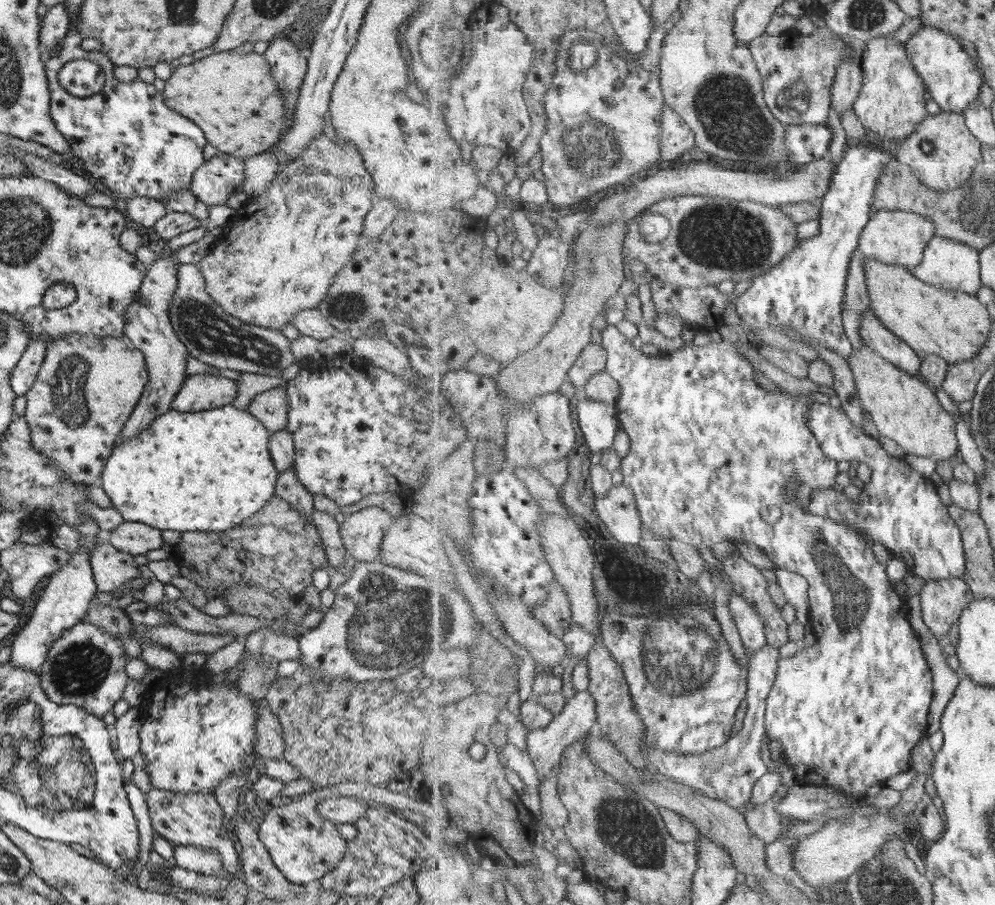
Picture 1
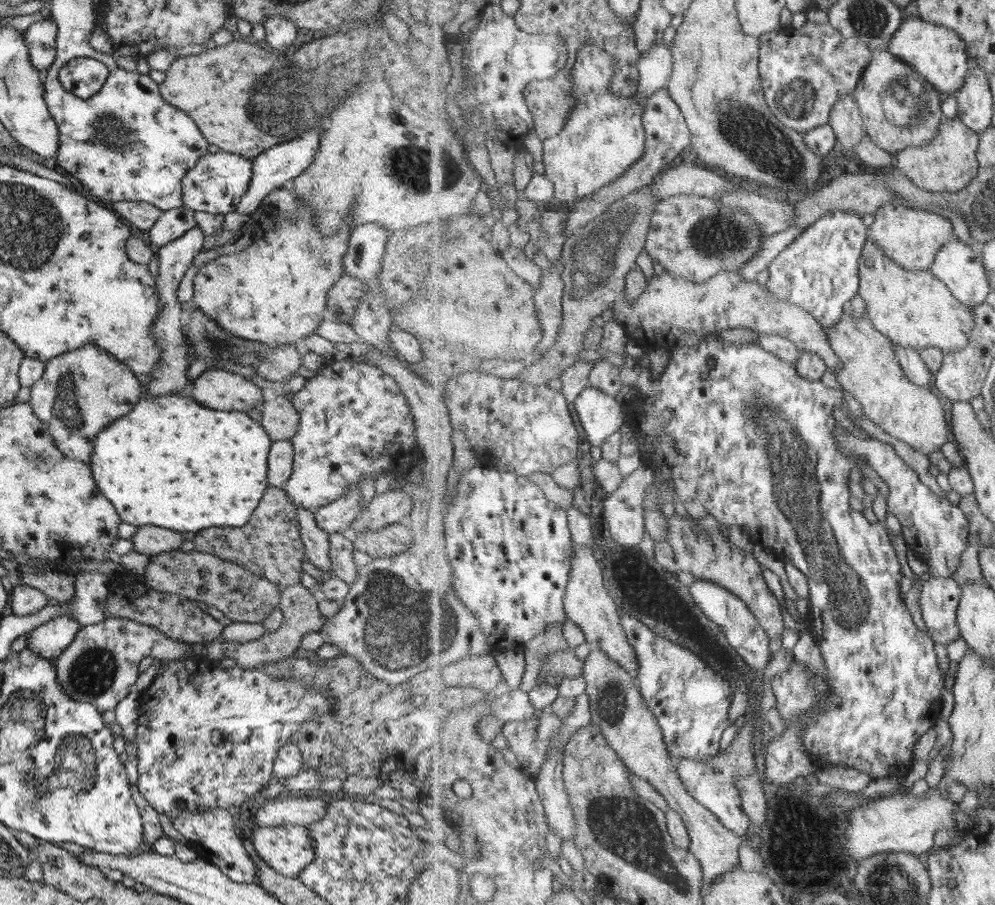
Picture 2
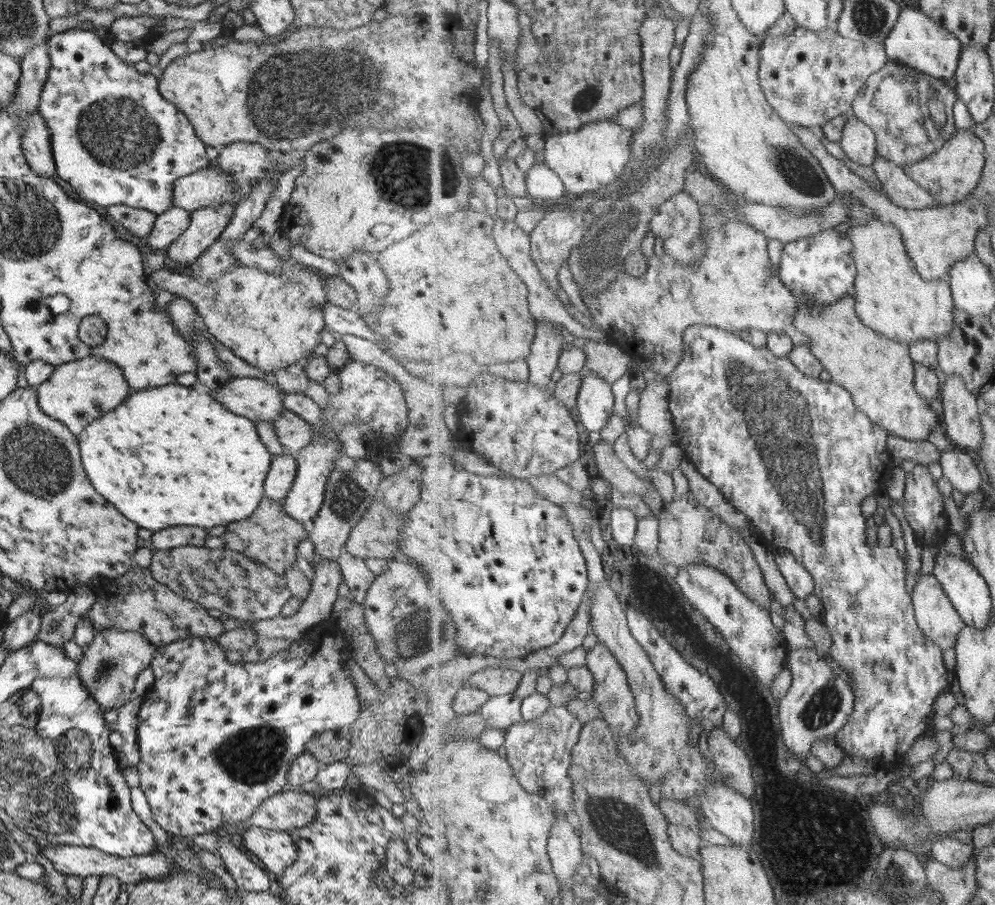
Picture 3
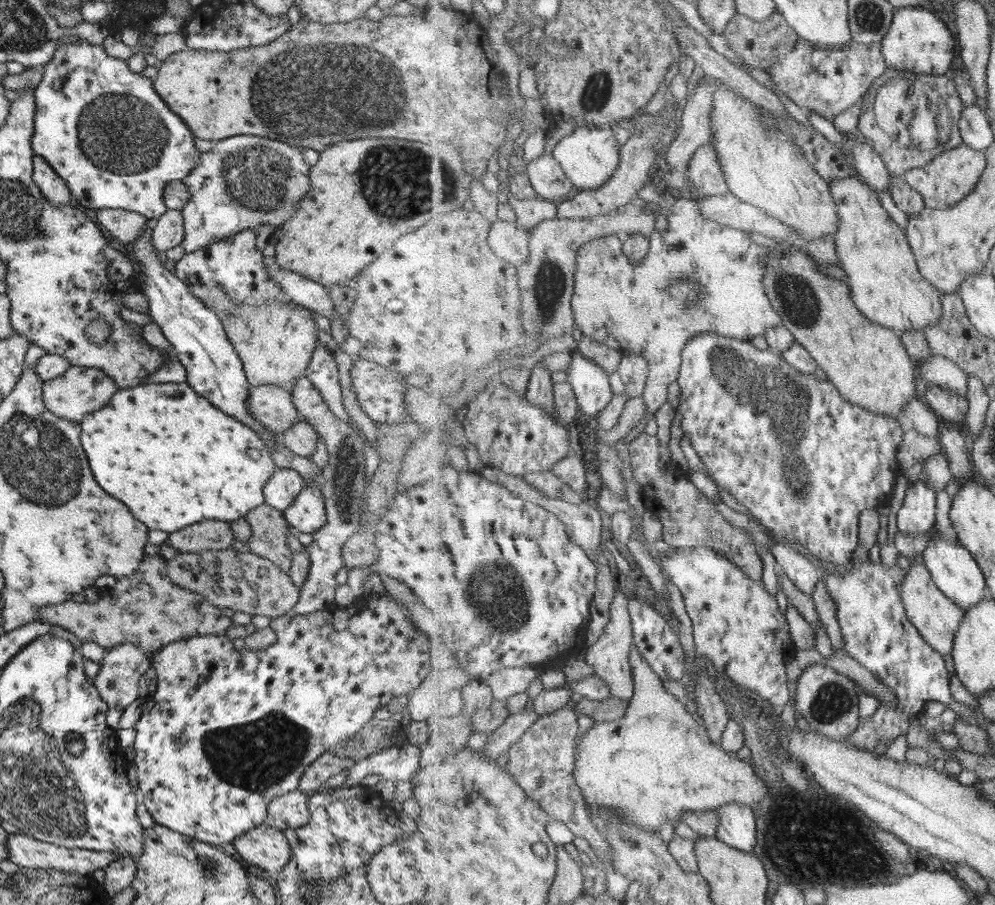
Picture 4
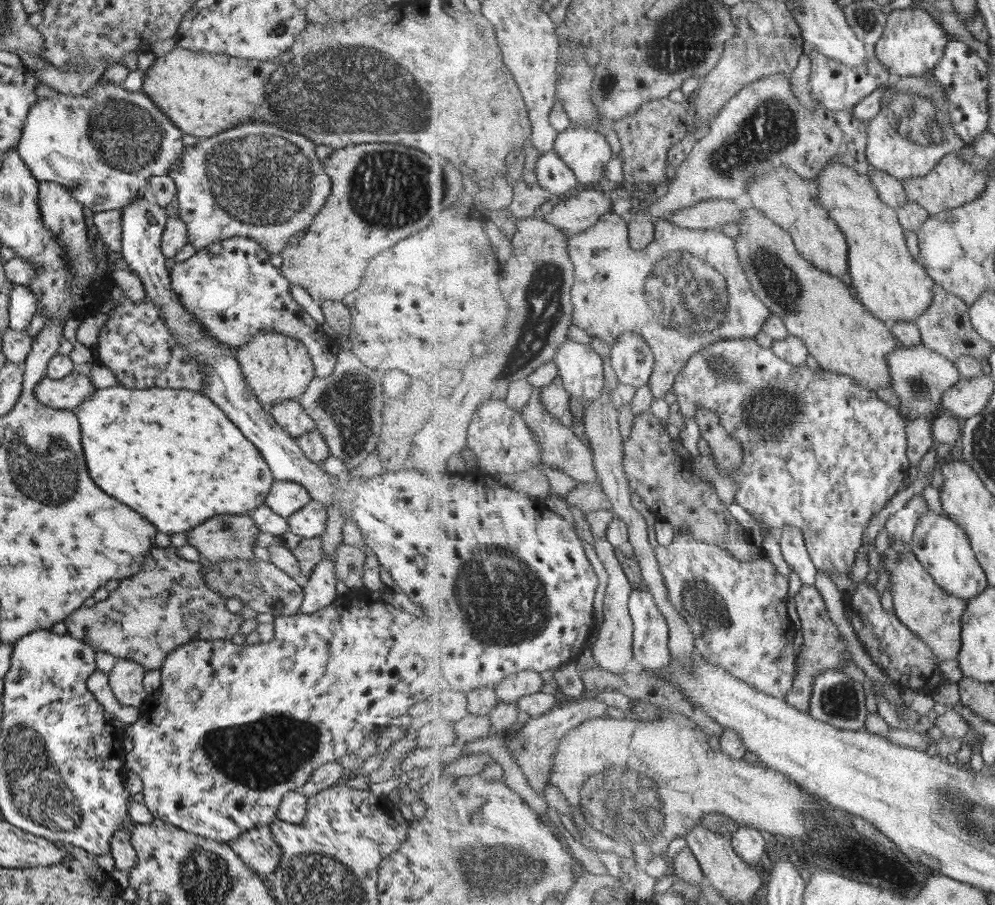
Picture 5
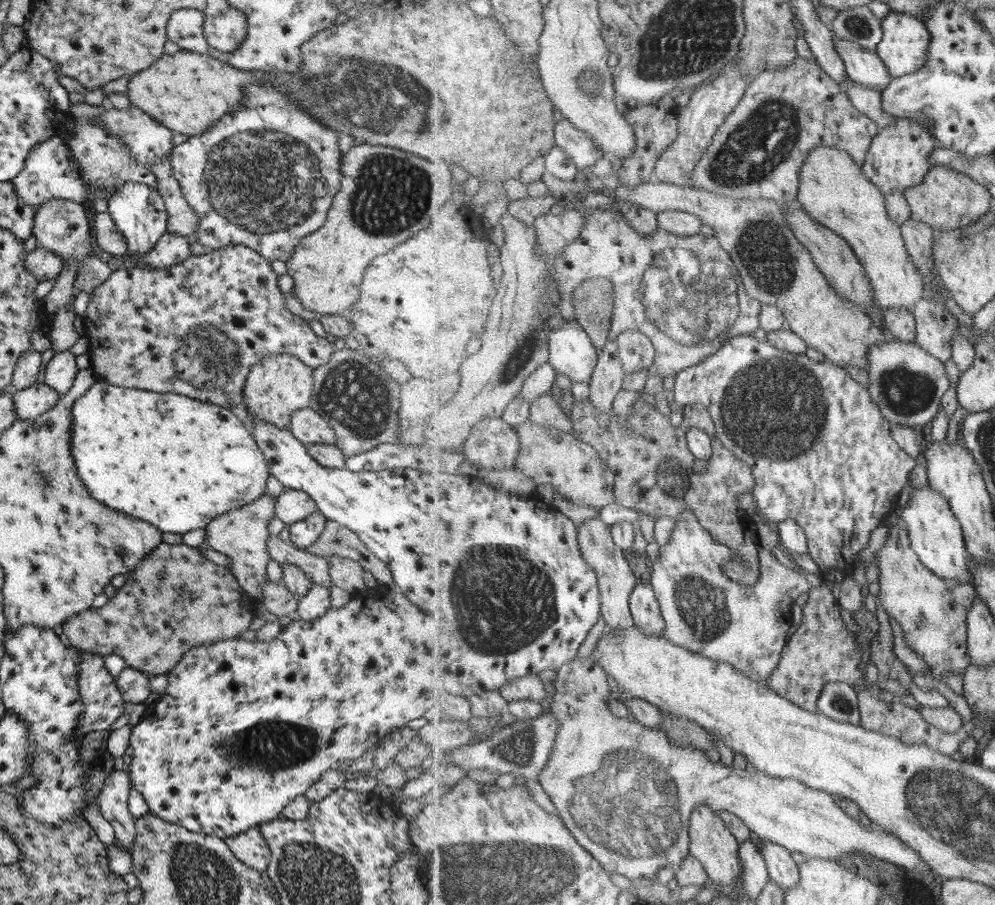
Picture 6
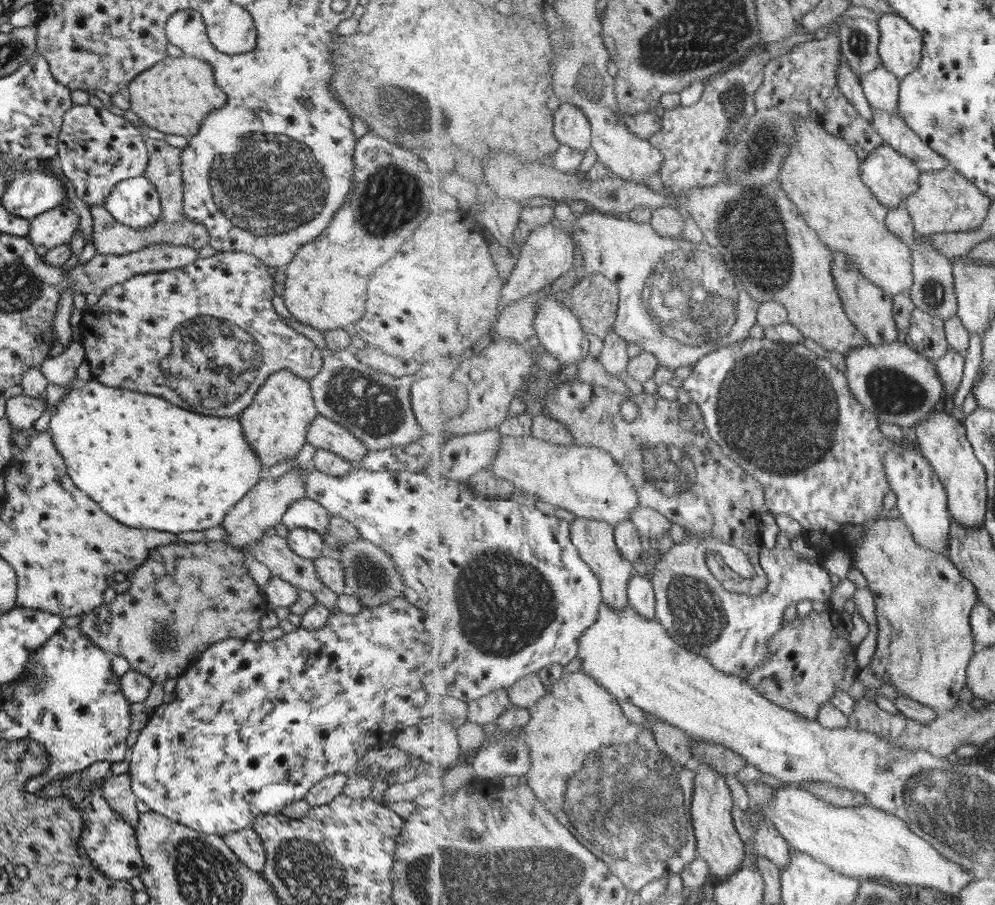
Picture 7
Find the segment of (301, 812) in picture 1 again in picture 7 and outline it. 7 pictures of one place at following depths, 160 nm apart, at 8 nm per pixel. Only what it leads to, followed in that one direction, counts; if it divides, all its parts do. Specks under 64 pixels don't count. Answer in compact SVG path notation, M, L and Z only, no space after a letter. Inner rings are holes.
M251 828L225 834L222 842L249 870L259 873L263 868L265 853L261 840Z

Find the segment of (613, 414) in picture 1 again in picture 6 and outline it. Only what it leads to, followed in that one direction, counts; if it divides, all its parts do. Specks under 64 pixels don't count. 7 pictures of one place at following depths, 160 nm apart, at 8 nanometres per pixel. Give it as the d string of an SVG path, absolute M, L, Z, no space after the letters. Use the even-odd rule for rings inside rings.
M578 320L564 321L549 336L550 363L572 382L589 384L599 354L588 332Z

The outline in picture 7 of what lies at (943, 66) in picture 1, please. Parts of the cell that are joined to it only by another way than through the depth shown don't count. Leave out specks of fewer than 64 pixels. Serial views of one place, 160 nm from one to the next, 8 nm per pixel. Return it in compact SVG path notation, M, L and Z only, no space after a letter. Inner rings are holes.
M896 13L880 16L877 24L881 30L882 64L900 80L915 73L922 61L923 35Z

